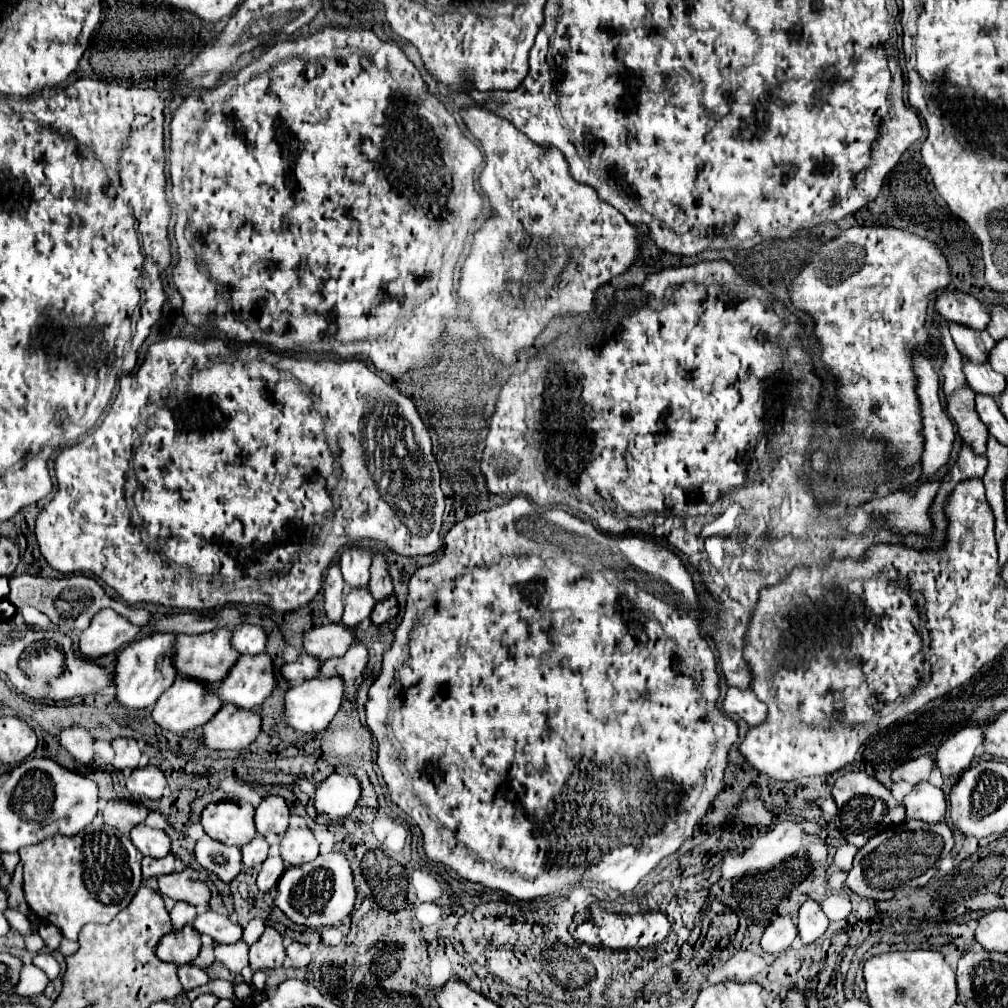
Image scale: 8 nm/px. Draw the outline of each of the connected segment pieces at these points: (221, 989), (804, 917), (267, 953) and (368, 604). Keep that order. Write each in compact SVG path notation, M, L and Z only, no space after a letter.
M212 980L208 984L195 988L190 992L185 993L190 1001L194 1001L200 994L213 993L218 998L228 998L230 1002L238 1002L236 996L234 996L234 984L228 982L228 980Z
M806 900L798 914L798 936L802 944L812 944L818 940L828 928L828 918L822 912L820 904L814 900Z
M266 928L258 942L250 946L250 968L252 970L270 970L280 968L284 962L282 936L274 928Z
M356 588L350 590L346 596L346 606L344 606L344 616L342 616L342 624L352 630L356 624L360 624L364 618L368 618L374 610L374 600L368 592L368 588Z

